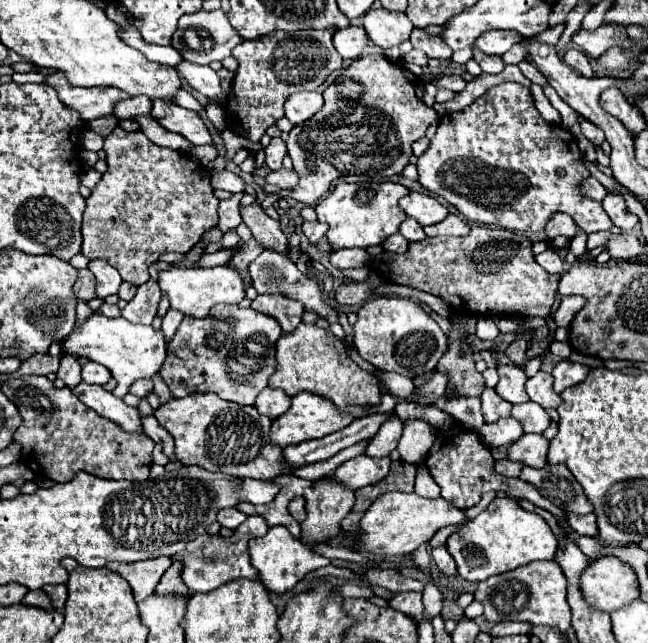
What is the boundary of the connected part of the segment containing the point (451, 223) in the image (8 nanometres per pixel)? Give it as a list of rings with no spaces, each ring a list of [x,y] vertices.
[[[448,215],[444,221],[440,221],[438,225],[428,225],[424,227],[424,233],[434,237],[434,235],[452,235],[452,237],[462,237],[470,233],[470,225],[456,217],[456,215]]]

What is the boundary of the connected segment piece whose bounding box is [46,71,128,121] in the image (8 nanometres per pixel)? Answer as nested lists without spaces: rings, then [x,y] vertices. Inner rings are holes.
[[[60,71],[48,75],[46,85],[56,87],[58,99],[68,109],[76,109],[84,121],[112,113],[114,103],[128,97],[128,93],[116,87],[72,87]]]

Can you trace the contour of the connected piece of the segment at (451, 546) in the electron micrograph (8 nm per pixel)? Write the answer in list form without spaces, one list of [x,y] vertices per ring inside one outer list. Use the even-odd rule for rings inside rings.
[[[510,497],[492,499],[478,517],[470,519],[460,527],[460,531],[452,533],[446,545],[458,565],[458,575],[476,583],[538,559],[554,559],[558,551],[558,541],[548,523],[538,513],[524,511],[518,501]]]

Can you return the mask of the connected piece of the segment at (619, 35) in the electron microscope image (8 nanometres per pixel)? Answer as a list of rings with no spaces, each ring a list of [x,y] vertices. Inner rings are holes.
[[[602,25],[600,29],[596,29],[594,33],[588,33],[588,31],[578,31],[574,33],[572,41],[582,49],[586,51],[590,57],[598,57],[602,55],[606,49],[618,45],[620,49],[628,49],[630,47],[630,41],[628,37],[624,35],[624,29],[622,27],[616,27],[616,25]]]

